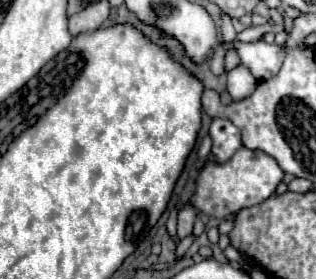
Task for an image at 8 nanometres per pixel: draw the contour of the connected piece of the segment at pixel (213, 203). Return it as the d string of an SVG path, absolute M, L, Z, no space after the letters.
M241 146L235 152L235 156L225 164L215 164L213 160L207 162L207 166L201 170L197 178L197 192L193 194L191 202L193 206L197 206L201 214L207 214L213 218L229 218L243 208L249 208L253 204L267 200L275 192L283 176L285 172L269 154Z

